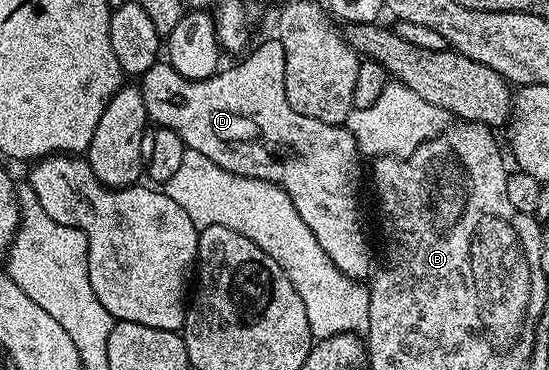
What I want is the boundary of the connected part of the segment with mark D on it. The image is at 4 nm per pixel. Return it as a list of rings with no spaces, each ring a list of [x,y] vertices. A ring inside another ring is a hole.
[[[270,36],[267,42],[260,43],[252,50],[245,55],[247,58],[239,66],[230,66],[208,79],[185,79],[166,60],[155,62],[140,78],[146,117],[155,127],[176,132],[187,150],[208,156],[212,164],[220,164],[220,168],[236,176],[259,178],[286,190],[296,212],[300,212],[304,224],[312,228],[312,234],[316,240],[320,240],[320,246],[324,252],[328,252],[332,264],[336,264],[336,268],[340,268],[340,272],[349,278],[365,279],[371,273],[372,265],[370,242],[366,239],[362,214],[358,211],[360,153],[357,142],[345,125],[333,126],[312,120],[312,116],[300,116],[300,112],[288,104],[284,88],[284,48],[276,36]]]

